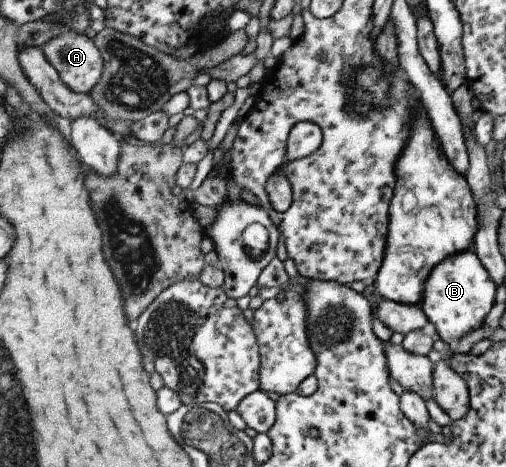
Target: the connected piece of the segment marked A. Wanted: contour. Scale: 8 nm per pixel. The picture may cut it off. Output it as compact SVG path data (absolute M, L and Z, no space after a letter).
M68 29L47 42L43 48L47 59L59 70L62 80L77 93L91 94L101 81L106 69L105 59L95 40L89 39L87 35Z

